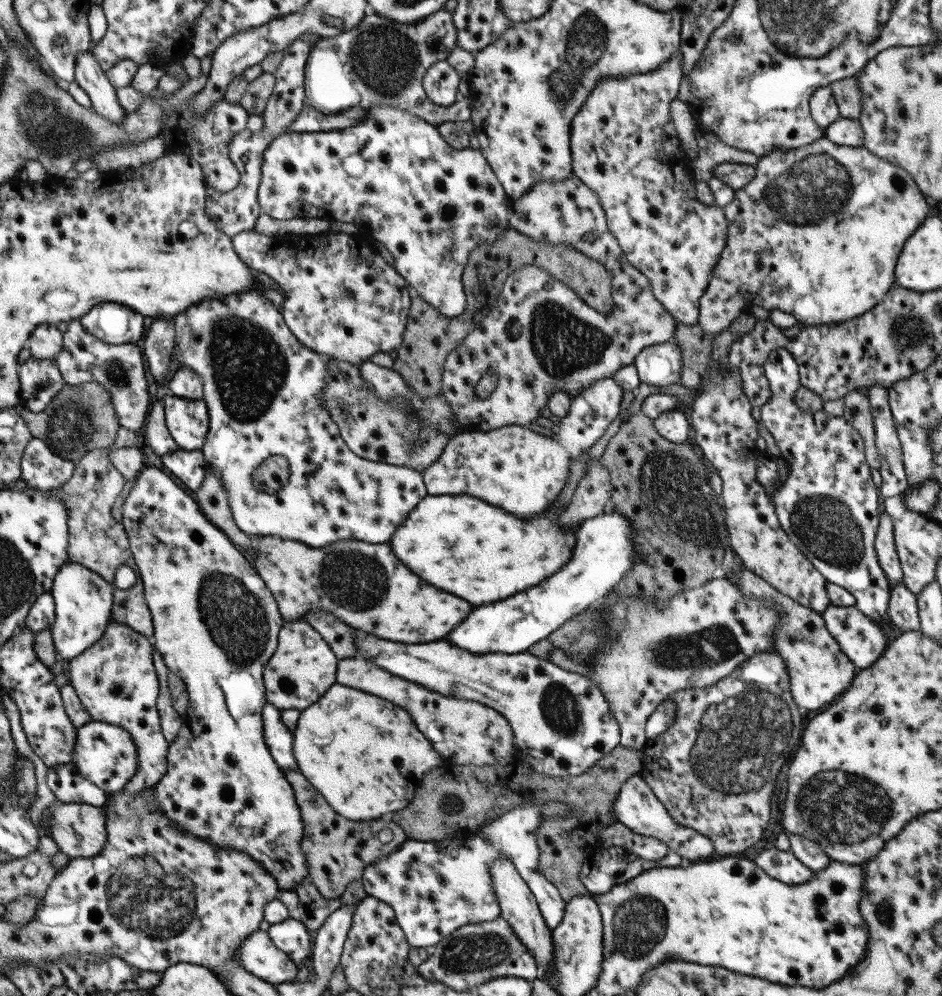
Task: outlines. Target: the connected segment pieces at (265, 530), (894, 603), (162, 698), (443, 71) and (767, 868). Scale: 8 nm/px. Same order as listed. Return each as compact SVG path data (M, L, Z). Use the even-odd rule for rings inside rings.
M266 287L257 289L247 289L247 291L239 291L229 295L223 295L220 300L203 299L187 309L173 316L175 329L175 342L172 350L172 363L177 362L177 369L187 368L198 376L202 385L202 401L208 410L208 430L206 433L205 442L201 446L200 451L203 453L203 458L206 462L206 470L213 471L221 475L221 483L227 492L227 503L229 503L229 511L231 518L241 532L248 535L261 534L263 536L275 536L285 540L295 540L309 546L309 548L323 548L337 540L359 540L369 544L381 544L388 542L393 531L397 529L397 525L405 519L407 513L417 505L417 503L426 496L426 489L422 482L422 476L419 471L414 471L412 468L407 468L405 465L392 465L385 463L373 462L361 458L343 442L339 436L336 423L331 420L328 410L321 405L321 398L324 389L326 388L326 377L328 376L328 362L323 355L314 352L313 349L305 347L301 341L297 341L297 337L289 331L285 326L284 320L278 309L277 298L271 295L270 291L266 291ZM271 455L283 456L289 464L289 477L286 484L274 494L262 494L254 492L251 487L251 471Z
M903 582L889 588L887 616L893 628L900 633L919 631L916 596L911 594Z
M149 638L149 642L152 645L151 658L153 658L153 668L158 680L156 707L160 720L160 732L165 737L165 740L171 743L177 737L182 718L172 707L171 696L167 686L167 670L161 658L161 653L155 649L152 638Z
M437 61L429 65L421 84L425 96L434 105L446 107L456 101L461 78L462 76L447 61Z
M763 850L753 858L753 862L764 874L783 884L801 884L814 876L814 872L798 862L789 851Z

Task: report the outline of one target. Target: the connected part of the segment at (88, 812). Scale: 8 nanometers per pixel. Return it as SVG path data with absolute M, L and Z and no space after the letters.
M54 800L46 806L41 815L47 817L47 835L59 848L59 852L66 854L69 859L92 858L104 848L106 844L105 811L103 807L89 806L89 804L67 804Z

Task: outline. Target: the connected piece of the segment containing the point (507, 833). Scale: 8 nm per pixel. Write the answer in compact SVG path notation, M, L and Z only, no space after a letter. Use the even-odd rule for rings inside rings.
M527 801L481 826L466 839L421 842L407 837L396 852L369 864L360 881L367 897L381 900L393 910L396 923L409 946L430 950L443 936L459 927L498 917L500 909L489 881L489 872L490 865L502 857L514 865L517 875L525 881L545 924L551 930L561 922L566 903L556 887L536 868L538 856L534 833L545 819L563 818L569 811L569 806L563 802L535 804Z

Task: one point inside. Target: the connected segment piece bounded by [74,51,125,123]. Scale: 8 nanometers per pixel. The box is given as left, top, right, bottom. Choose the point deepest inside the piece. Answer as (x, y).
(88, 74)

